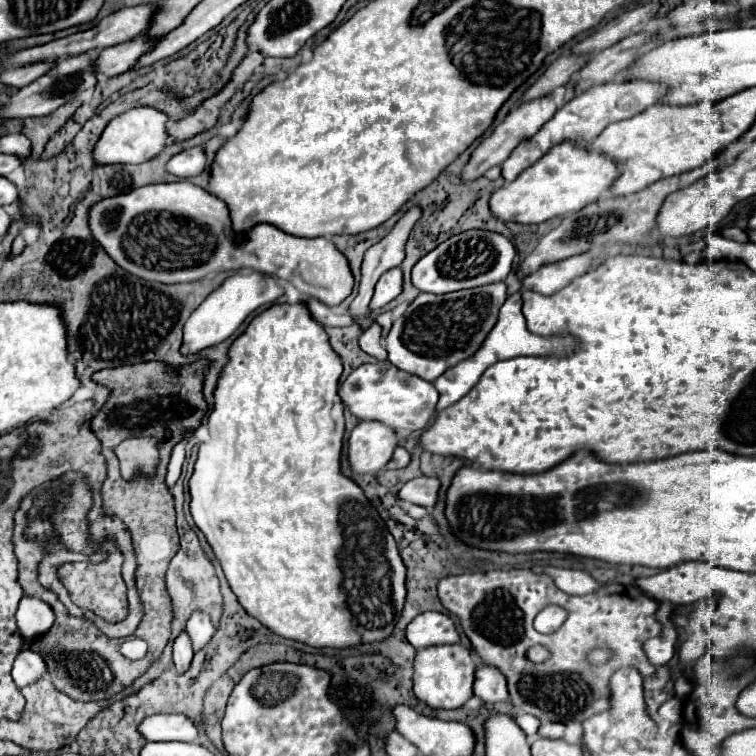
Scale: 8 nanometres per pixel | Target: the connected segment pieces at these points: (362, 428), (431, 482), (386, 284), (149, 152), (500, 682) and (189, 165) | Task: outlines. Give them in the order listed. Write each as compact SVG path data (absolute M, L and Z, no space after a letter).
M359 422L353 428L347 444L349 444L347 460L349 460L351 470L355 474L375 474L375 472L383 470L385 464L391 460L393 450L399 444L399 438L397 438L397 434L391 428L387 428L387 426L379 424L379 422Z
M413 478L409 482L403 484L403 488L399 490L399 498L425 506L425 508L433 508L437 504L437 492L441 488L441 482L437 478Z
M393 268L393 270L387 270L377 286L375 286L375 296L371 300L371 308L383 308L385 304L389 304L393 298L399 296L401 292L401 284L403 284L403 274L401 274L401 268Z
M137 106L115 116L105 128L95 148L95 160L99 164L141 164L157 156L169 142L167 114L153 106Z
M485 662L475 672L473 692L487 704L505 702L509 698L505 676L499 672L499 668L495 668L493 664L485 664Z
M201 146L181 150L179 154L175 154L175 156L165 164L165 170L167 170L169 174L181 176L181 178L197 176L203 168L205 168L205 152L203 152Z

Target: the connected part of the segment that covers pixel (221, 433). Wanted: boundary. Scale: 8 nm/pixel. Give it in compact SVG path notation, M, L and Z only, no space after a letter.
M305 302L273 304L271 308L263 310L249 322L245 332L231 344L227 356L229 356L229 362L223 366L217 386L213 390L215 406L207 420L211 438L199 446L195 470L189 480L189 492L191 492L193 520L197 528L205 534L215 556L219 558L229 586L237 594L241 606L247 608L249 616L261 620L261 624L269 626L269 630L277 632L279 636L305 642L313 648L325 648L325 646L345 648L345 646L355 646L361 642L377 642L377 640L387 638L401 618L401 608L407 596L405 564L397 552L397 544L393 536L389 534L387 526L379 518L377 510L371 508L365 494L361 494L361 488L357 488L357 484L345 478L339 470L345 420L343 420L343 402L337 394L337 384L339 384L343 366L341 366L339 354L329 344L329 336L323 324L319 324L311 316Z

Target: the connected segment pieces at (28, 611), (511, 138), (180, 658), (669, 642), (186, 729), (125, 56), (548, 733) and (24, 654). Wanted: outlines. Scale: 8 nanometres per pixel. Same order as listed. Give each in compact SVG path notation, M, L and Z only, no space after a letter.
M23 596L21 602L19 602L19 608L15 612L15 620L17 620L17 628L21 632L23 638L37 638L41 634L45 634L55 616L53 616L53 610L49 608L49 604L37 600L37 598L29 598L29 596Z
M547 96L545 100L533 100L533 104L521 104L521 108L511 110L511 112L507 114L507 118L493 130L493 134L491 134L489 138L485 138L485 140L471 152L467 164L465 164L463 170L461 170L461 180L463 180L463 182L471 182L471 180L483 176L489 168L503 164L503 160L513 152L513 148L515 148L521 140L531 138L531 136L555 114L555 110L557 110L557 106L555 106L555 102L553 102L551 96Z
M183 630L175 640L173 640L173 662L177 672L185 672L185 668L189 668L193 658L193 646L191 646L191 638L187 634L187 630Z
M667 618L667 634L663 634L663 638L647 640L645 654L651 664L667 664L675 654L675 646L677 646L677 630L671 618Z
M151 714L139 724L139 732L147 742L195 742L197 728L187 716L181 714Z
M133 38L131 42L123 42L117 46L109 46L101 50L95 60L91 62L95 76L111 78L117 74L123 74L131 68L131 64L137 62L141 54L145 54L149 48L153 48L157 40L137 40Z
M557 722L541 724L539 726L539 736L545 736L545 738L561 738L561 724L557 724Z
M23 648L17 654L13 662L13 680L19 688L23 688L25 684L31 684L33 680L39 680L45 674L47 674L45 662L37 652L33 652L31 648Z

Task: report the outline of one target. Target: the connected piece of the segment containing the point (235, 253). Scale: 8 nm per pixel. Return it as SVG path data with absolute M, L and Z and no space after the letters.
M171 182L171 184L147 184L147 186L141 186L141 188L135 188L135 190L129 190L127 194L117 194L117 196L109 196L105 200L99 200L95 202L91 208L89 208L89 230L93 234L93 238L103 246L103 250L125 270L125 272L131 272L133 276L141 278L141 280L149 280L149 282L163 282L163 284L175 284L175 282L191 282L191 280L201 280L205 278L207 274L211 272L225 272L225 270L239 270L239 268L253 268L253 270L259 270L259 272L267 272L267 274L273 274L277 272L277 276L285 278L285 280L291 280L291 284L303 294L303 296L309 296L309 298L315 298L327 306L337 306L341 304L353 290L353 284L355 284L355 278L353 278L353 272L349 268L349 262L347 258L337 250L337 246L329 240L329 238L295 238L295 236L287 236L285 232L281 232L279 228L271 226L271 224L259 224L255 226L253 230L249 230L247 234L241 236L241 240L231 232L231 220L229 220L229 212L227 212L227 206L225 202L221 202L219 198L211 196L207 190L191 184L191 182Z

